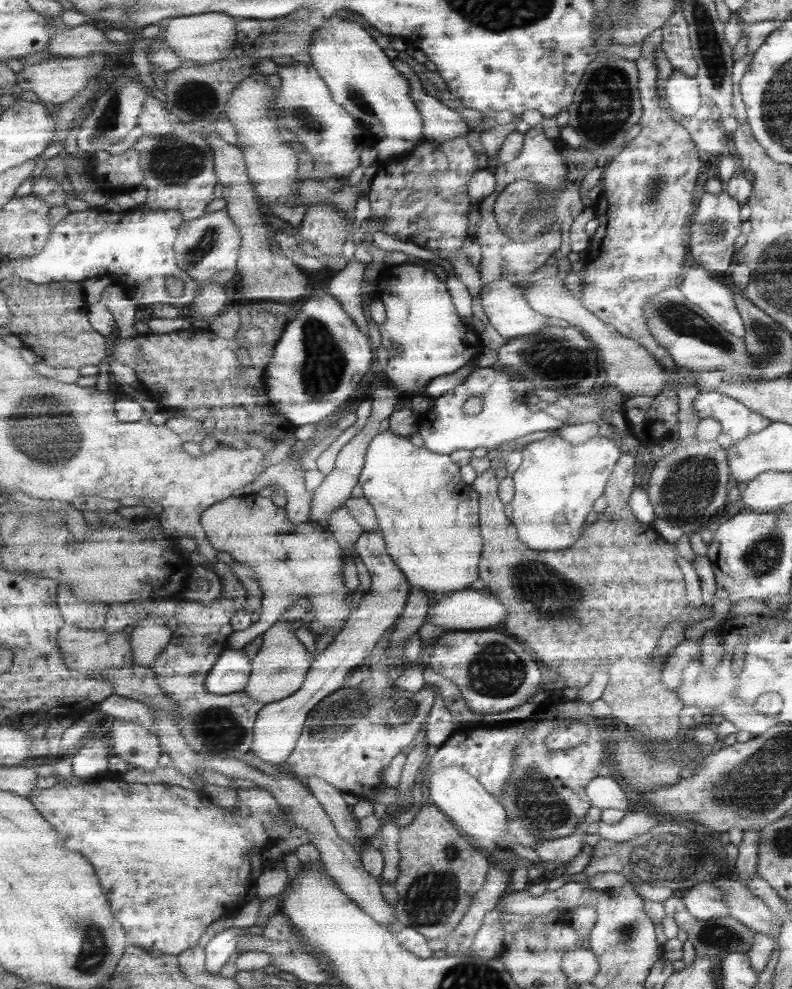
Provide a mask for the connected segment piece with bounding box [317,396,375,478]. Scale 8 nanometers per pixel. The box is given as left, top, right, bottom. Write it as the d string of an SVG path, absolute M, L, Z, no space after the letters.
M371 396L365 398L365 400L355 402L353 408L355 408L355 412L357 412L357 422L355 422L351 428L347 428L341 436L337 436L335 442L317 458L317 468L319 468L319 472L321 472L325 478L331 476L331 472L335 470L337 458L339 458L341 450L347 448L347 444L349 444L355 436L359 436L359 434L363 432L363 428L369 424L369 420L371 420L371 416L373 416L373 406L375 406L375 402L371 400Z

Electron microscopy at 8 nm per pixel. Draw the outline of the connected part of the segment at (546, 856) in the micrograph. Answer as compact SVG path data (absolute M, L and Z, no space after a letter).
M577 830L569 838L547 840L547 842L541 842L539 846L535 846L533 850L537 852L537 856L541 860L565 866L565 864L569 864L583 850L583 846L587 844L587 836L589 836L587 830Z

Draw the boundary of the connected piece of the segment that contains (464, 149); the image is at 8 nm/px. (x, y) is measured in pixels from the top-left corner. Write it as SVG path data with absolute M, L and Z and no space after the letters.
M461 136L449 142L429 142L419 144L411 156L403 158L399 164L379 162L377 176L371 184L369 200L371 200L371 216L379 218L385 224L385 234L395 236L401 242L413 242L425 250L431 250L435 256L447 260L455 252L461 252L461 246L469 238L469 184L473 184L473 176L479 172L479 154L471 148L469 138Z

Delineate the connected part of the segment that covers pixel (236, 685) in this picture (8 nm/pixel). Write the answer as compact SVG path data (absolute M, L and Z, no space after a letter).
M227 650L207 678L207 690L213 694L245 692L253 676L253 660L245 650Z

